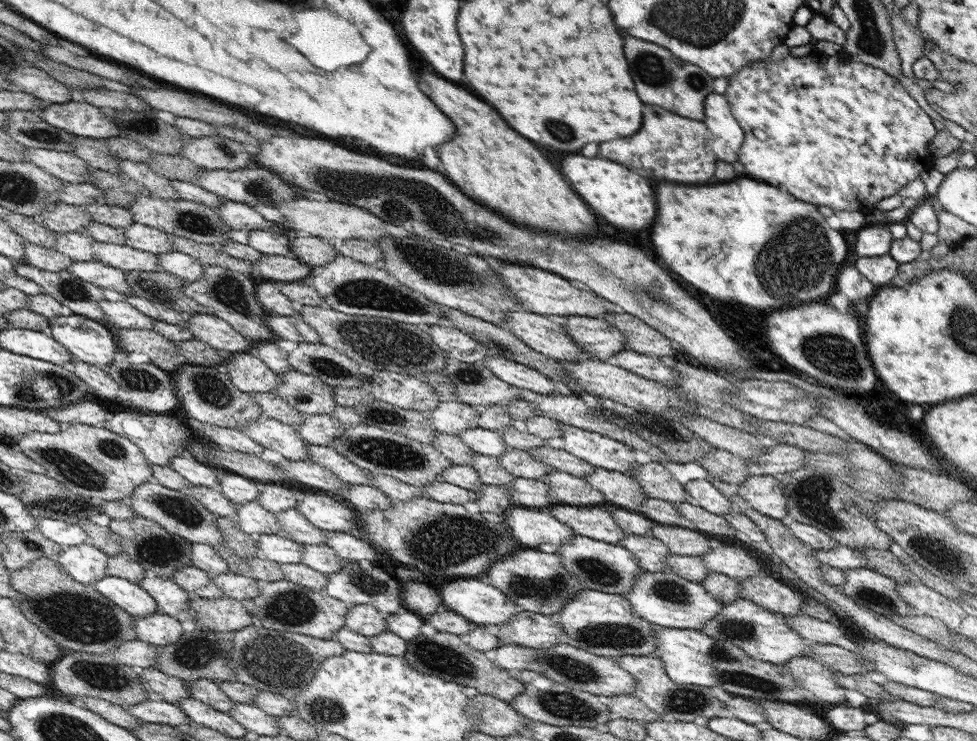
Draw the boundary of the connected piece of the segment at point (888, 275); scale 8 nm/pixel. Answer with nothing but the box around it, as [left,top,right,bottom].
[854,254,897,289]

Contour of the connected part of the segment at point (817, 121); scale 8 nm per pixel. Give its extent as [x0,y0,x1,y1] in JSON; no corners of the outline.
[722,53,937,212]

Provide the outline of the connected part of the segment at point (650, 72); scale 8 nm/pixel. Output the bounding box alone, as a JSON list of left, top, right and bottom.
[619,32,713,120]

